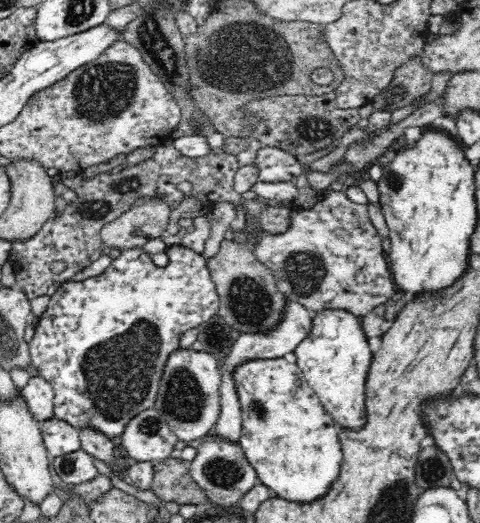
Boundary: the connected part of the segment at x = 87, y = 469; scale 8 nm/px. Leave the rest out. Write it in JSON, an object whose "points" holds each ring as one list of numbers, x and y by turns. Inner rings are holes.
{"points":[[82,449,54,459,56,473,68,484,82,484,99,475,94,467,94,457]]}

